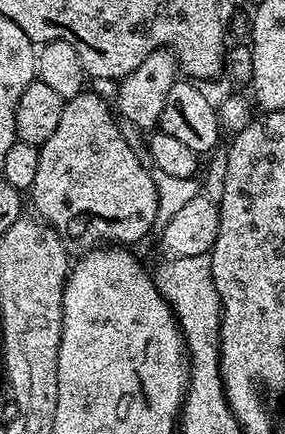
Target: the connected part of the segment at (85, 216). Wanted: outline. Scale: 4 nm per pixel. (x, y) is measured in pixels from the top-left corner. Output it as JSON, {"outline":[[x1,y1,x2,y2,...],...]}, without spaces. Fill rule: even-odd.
{"outline":[[82,92,66,101,63,117,59,119,51,140,39,148,39,172,35,174,31,195,37,205,36,213,54,230,64,232,70,239,79,237,85,230,93,244,116,244,121,248,129,248,134,245,132,242,147,237,152,226,158,225,157,189,150,167,141,163,140,156,121,135,117,127,118,119,115,114,113,119,109,105,106,99,94,92]]}

